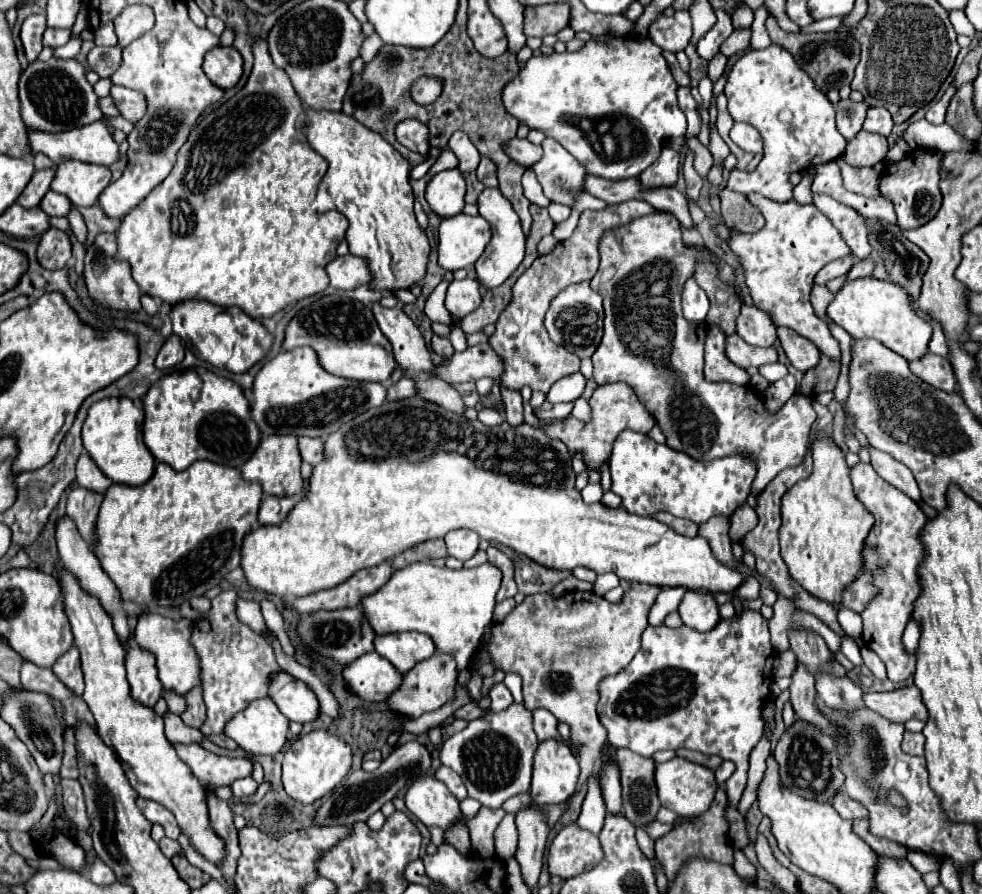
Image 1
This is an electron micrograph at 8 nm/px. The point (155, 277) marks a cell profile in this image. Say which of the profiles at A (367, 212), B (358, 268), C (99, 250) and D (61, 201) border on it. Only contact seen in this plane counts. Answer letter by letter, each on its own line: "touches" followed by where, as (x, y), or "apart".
A: touches (322, 176)
B: touches (326, 270)
C: touches (128, 263)
D: apart

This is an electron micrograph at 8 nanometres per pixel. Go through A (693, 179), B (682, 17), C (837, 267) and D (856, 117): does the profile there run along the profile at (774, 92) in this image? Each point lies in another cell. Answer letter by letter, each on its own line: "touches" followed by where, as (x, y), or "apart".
A: apart
B: apart
C: apart
D: touches (837, 127)

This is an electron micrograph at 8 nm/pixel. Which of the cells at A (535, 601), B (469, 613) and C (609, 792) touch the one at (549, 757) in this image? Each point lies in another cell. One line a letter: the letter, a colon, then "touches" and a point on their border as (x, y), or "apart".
A: touches (579, 771)
B: apart
C: apart

